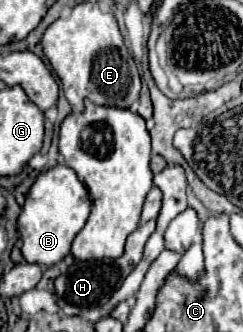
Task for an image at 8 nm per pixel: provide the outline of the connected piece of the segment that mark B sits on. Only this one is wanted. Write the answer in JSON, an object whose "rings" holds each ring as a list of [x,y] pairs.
{"rings":[[[56,166],[42,172],[28,192],[18,218],[18,232],[22,238],[22,254],[30,264],[54,266],[70,252],[72,240],[84,228],[90,214],[90,198],[86,186],[78,180],[76,172],[66,166]]]}

